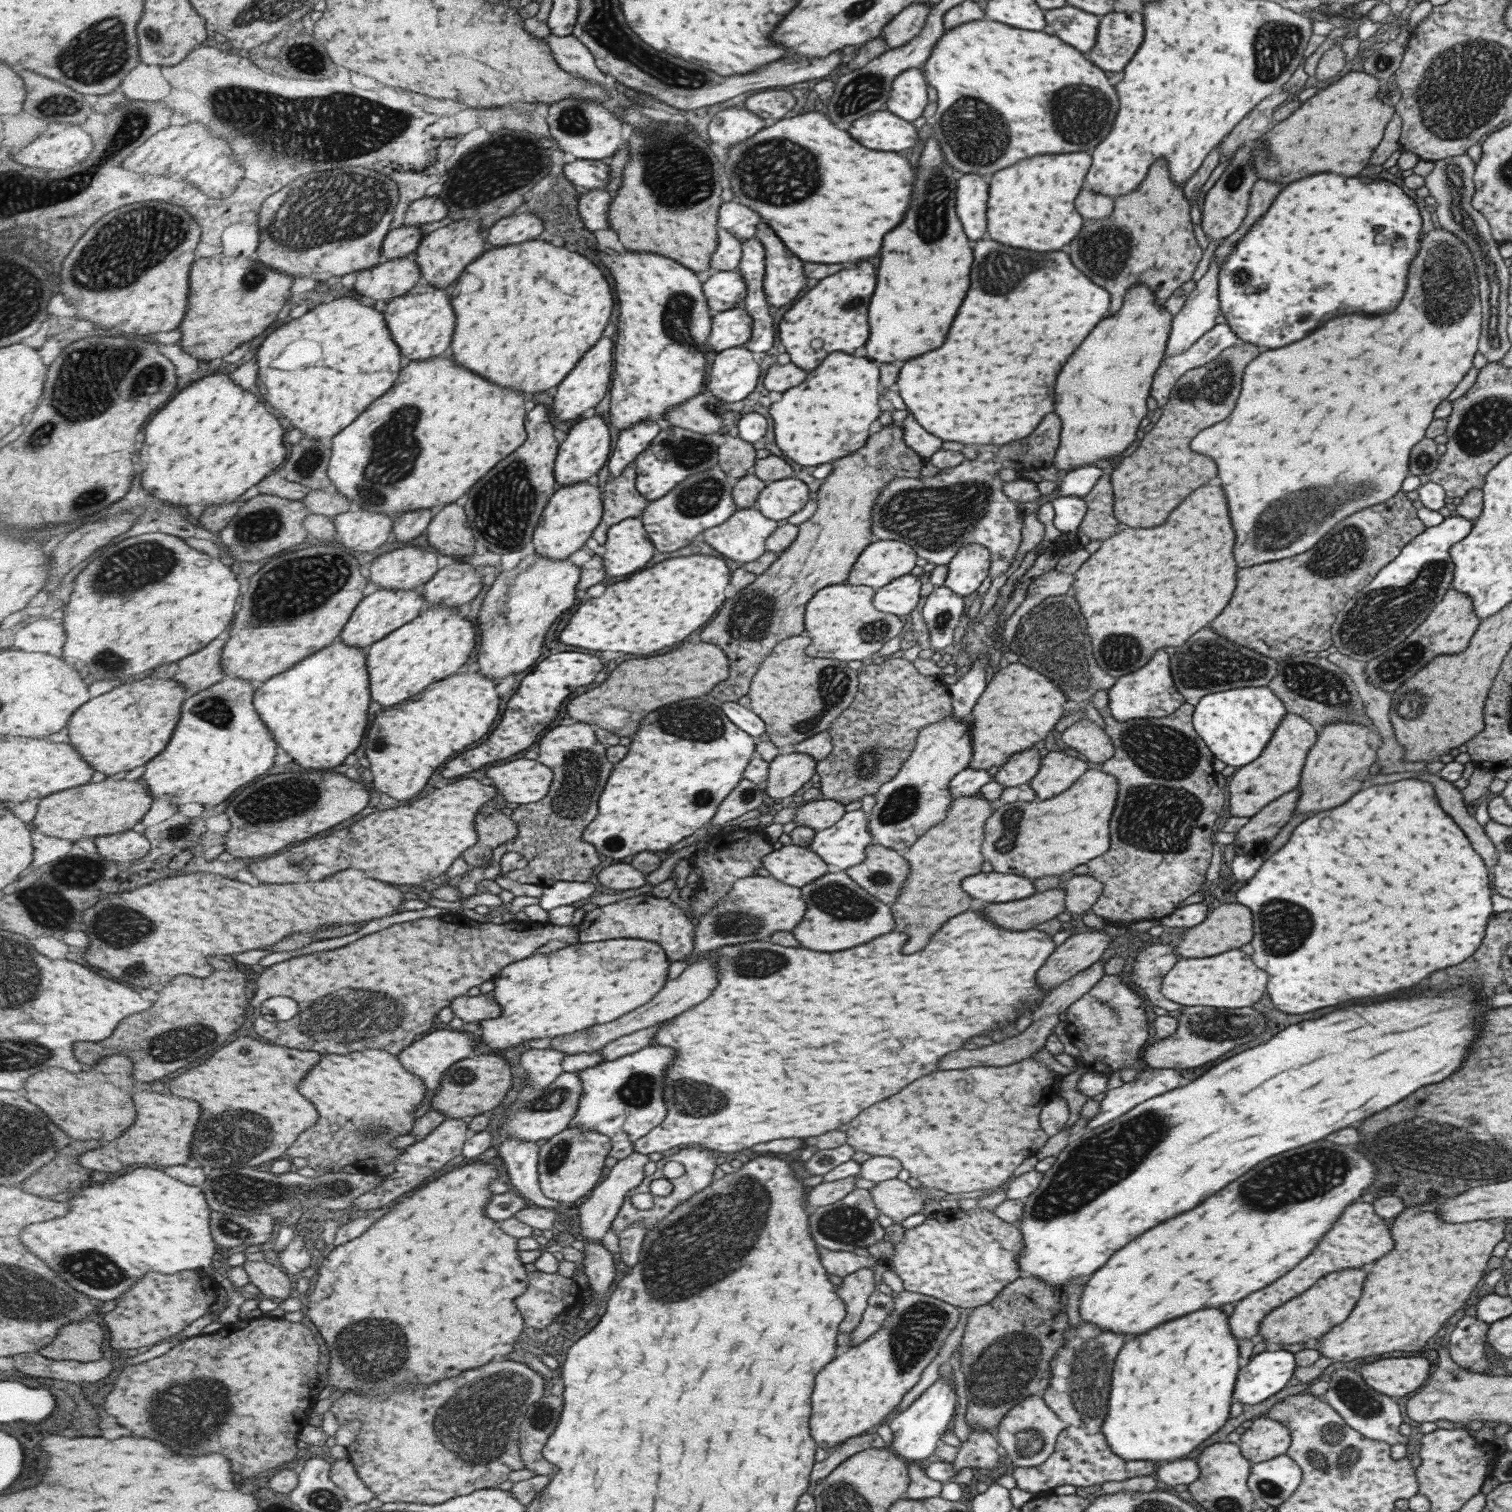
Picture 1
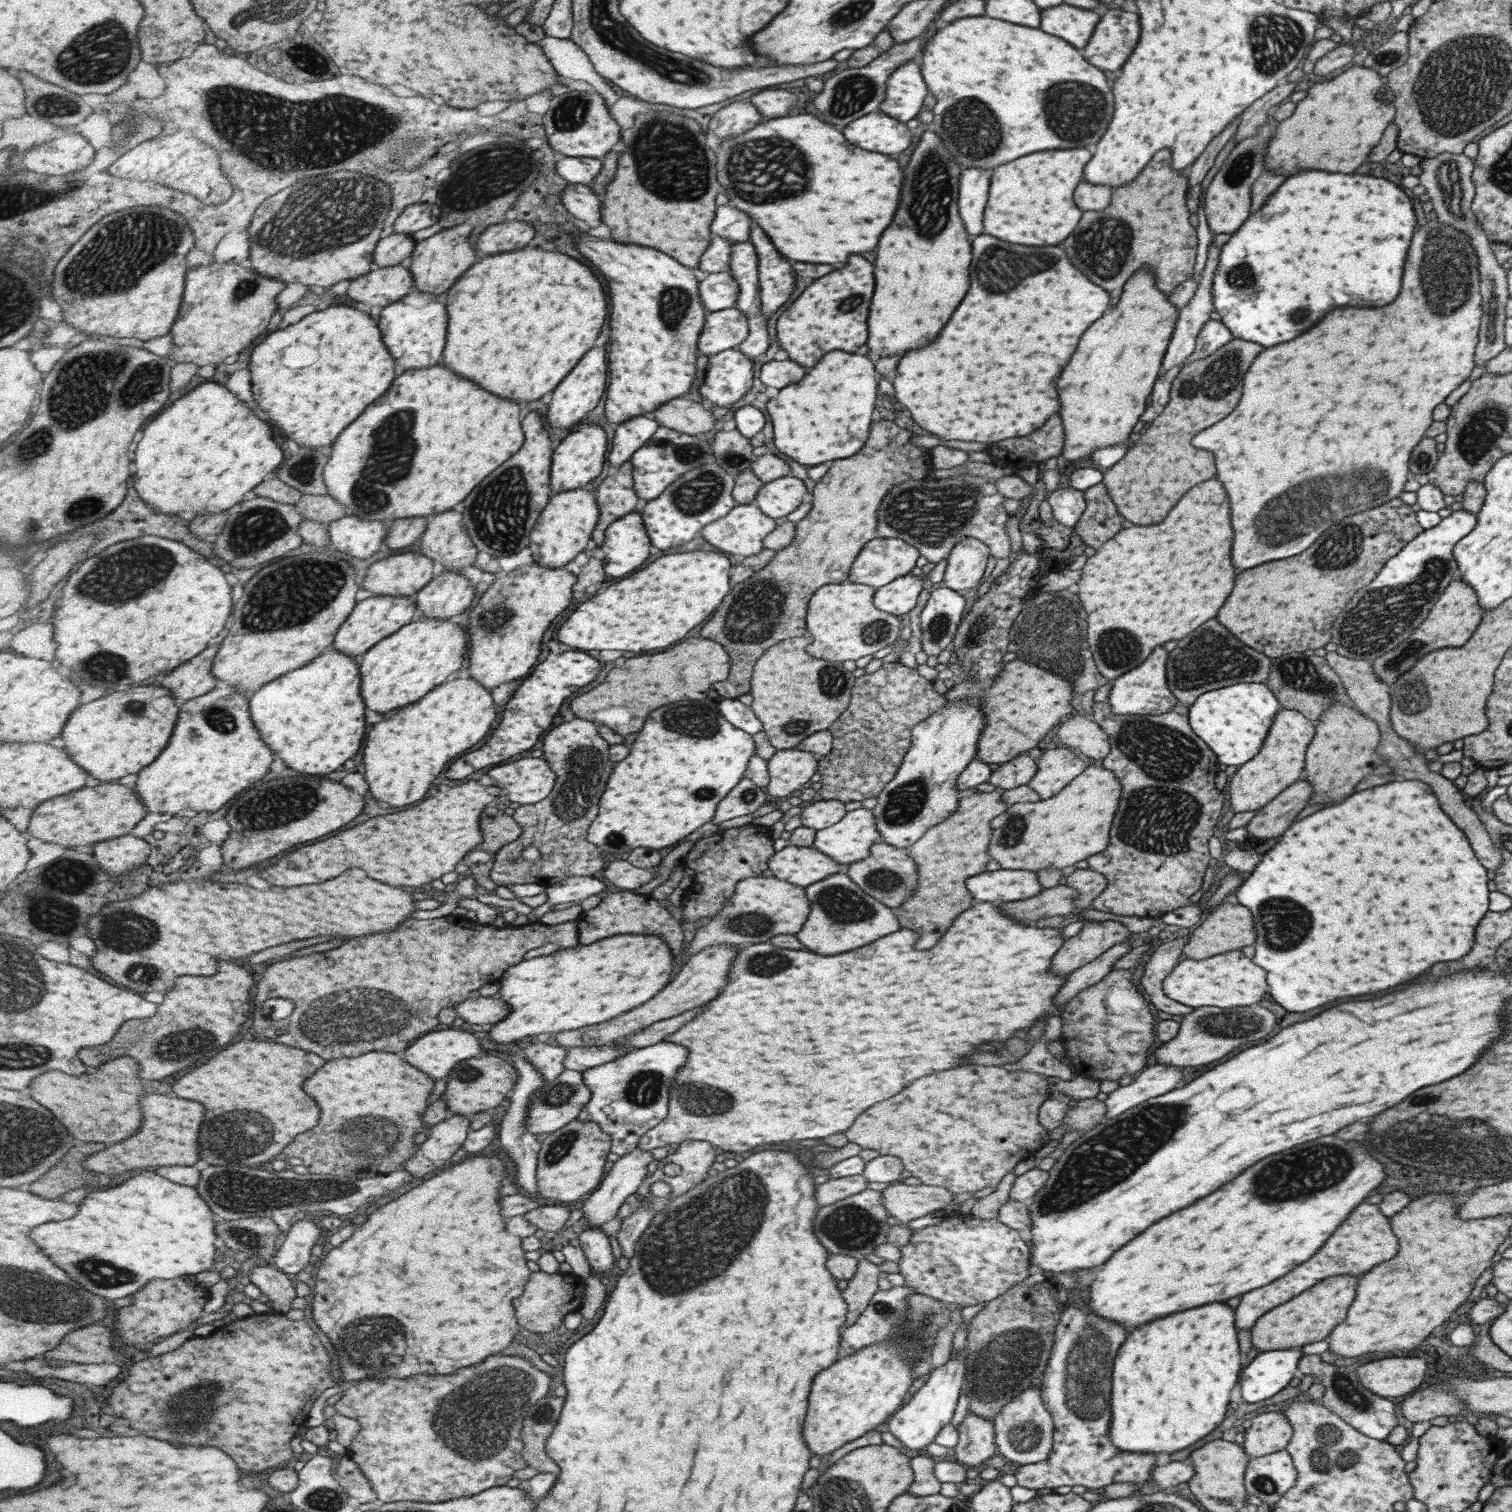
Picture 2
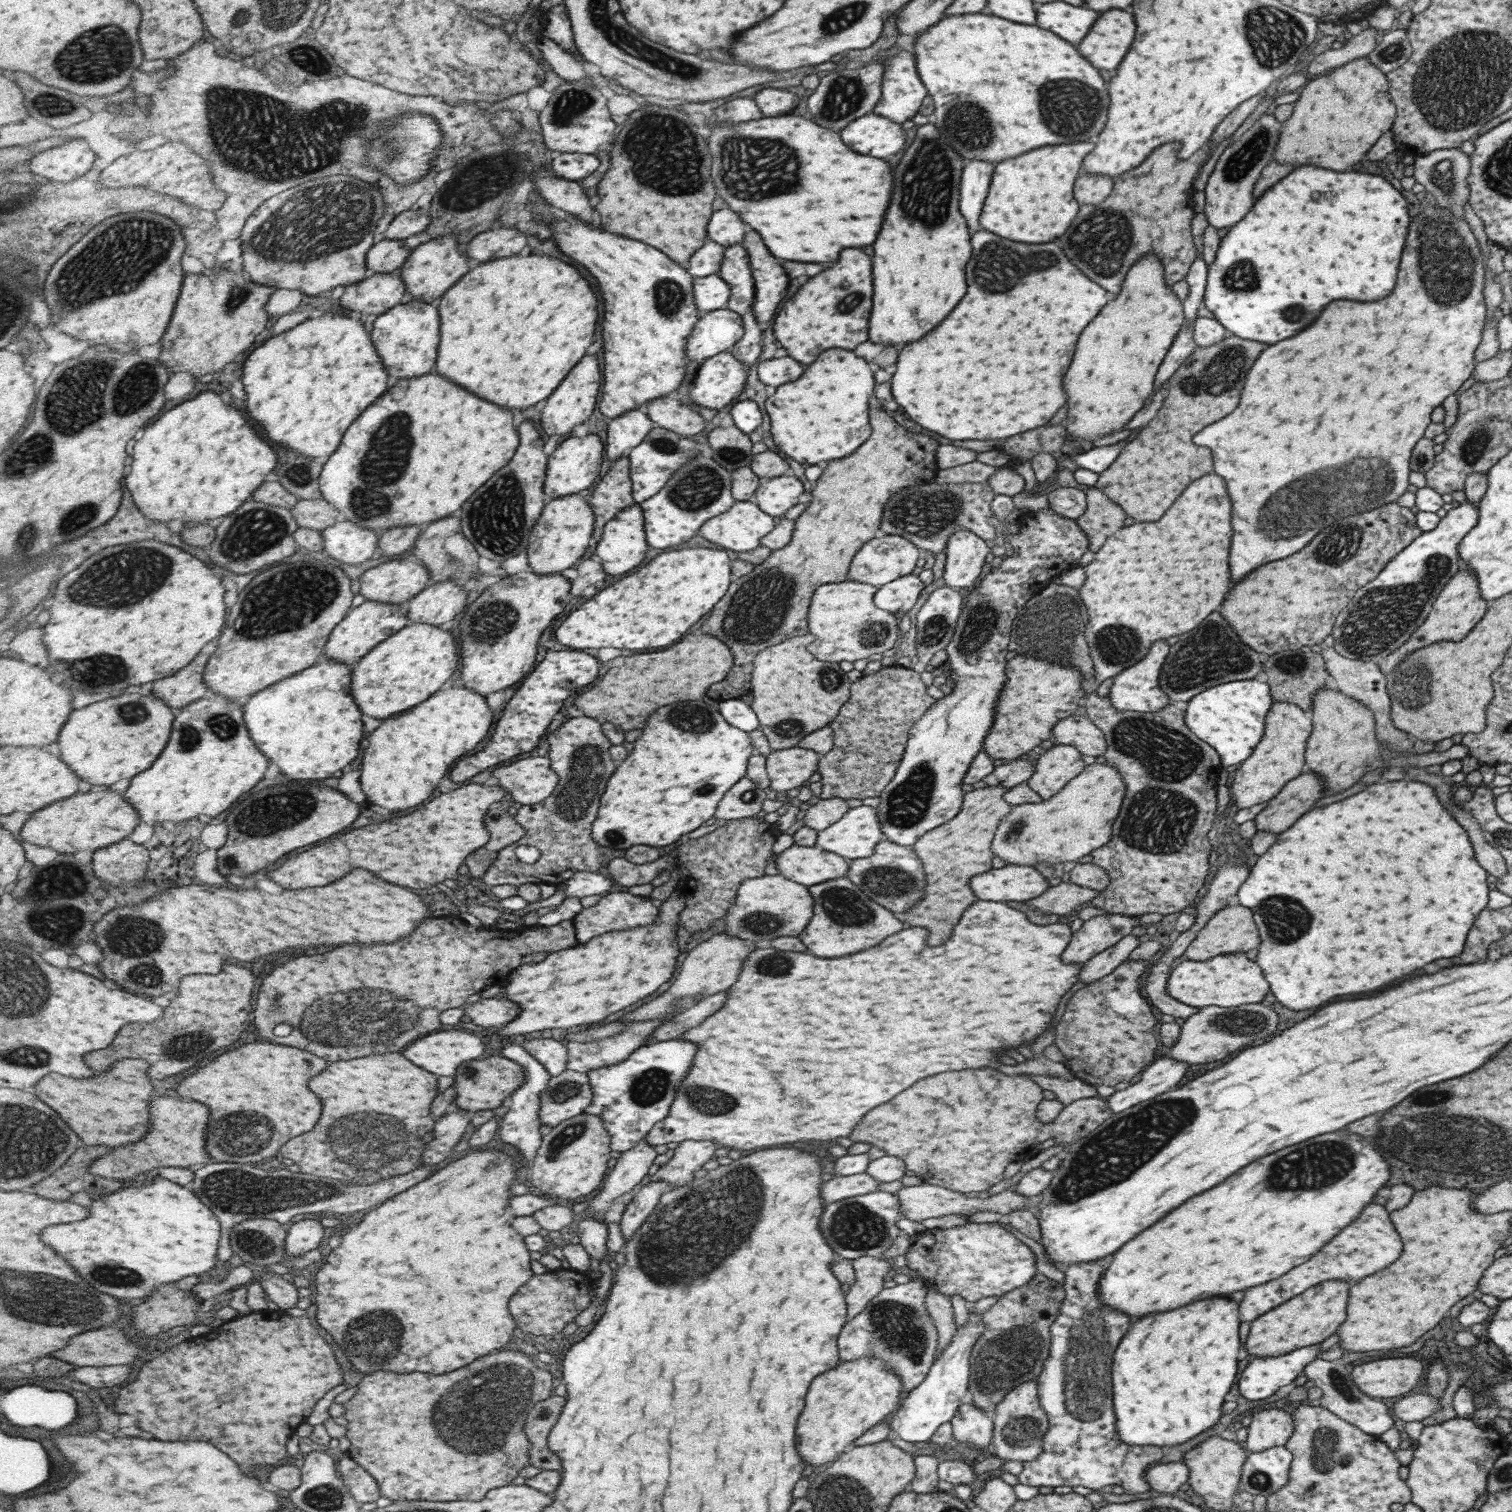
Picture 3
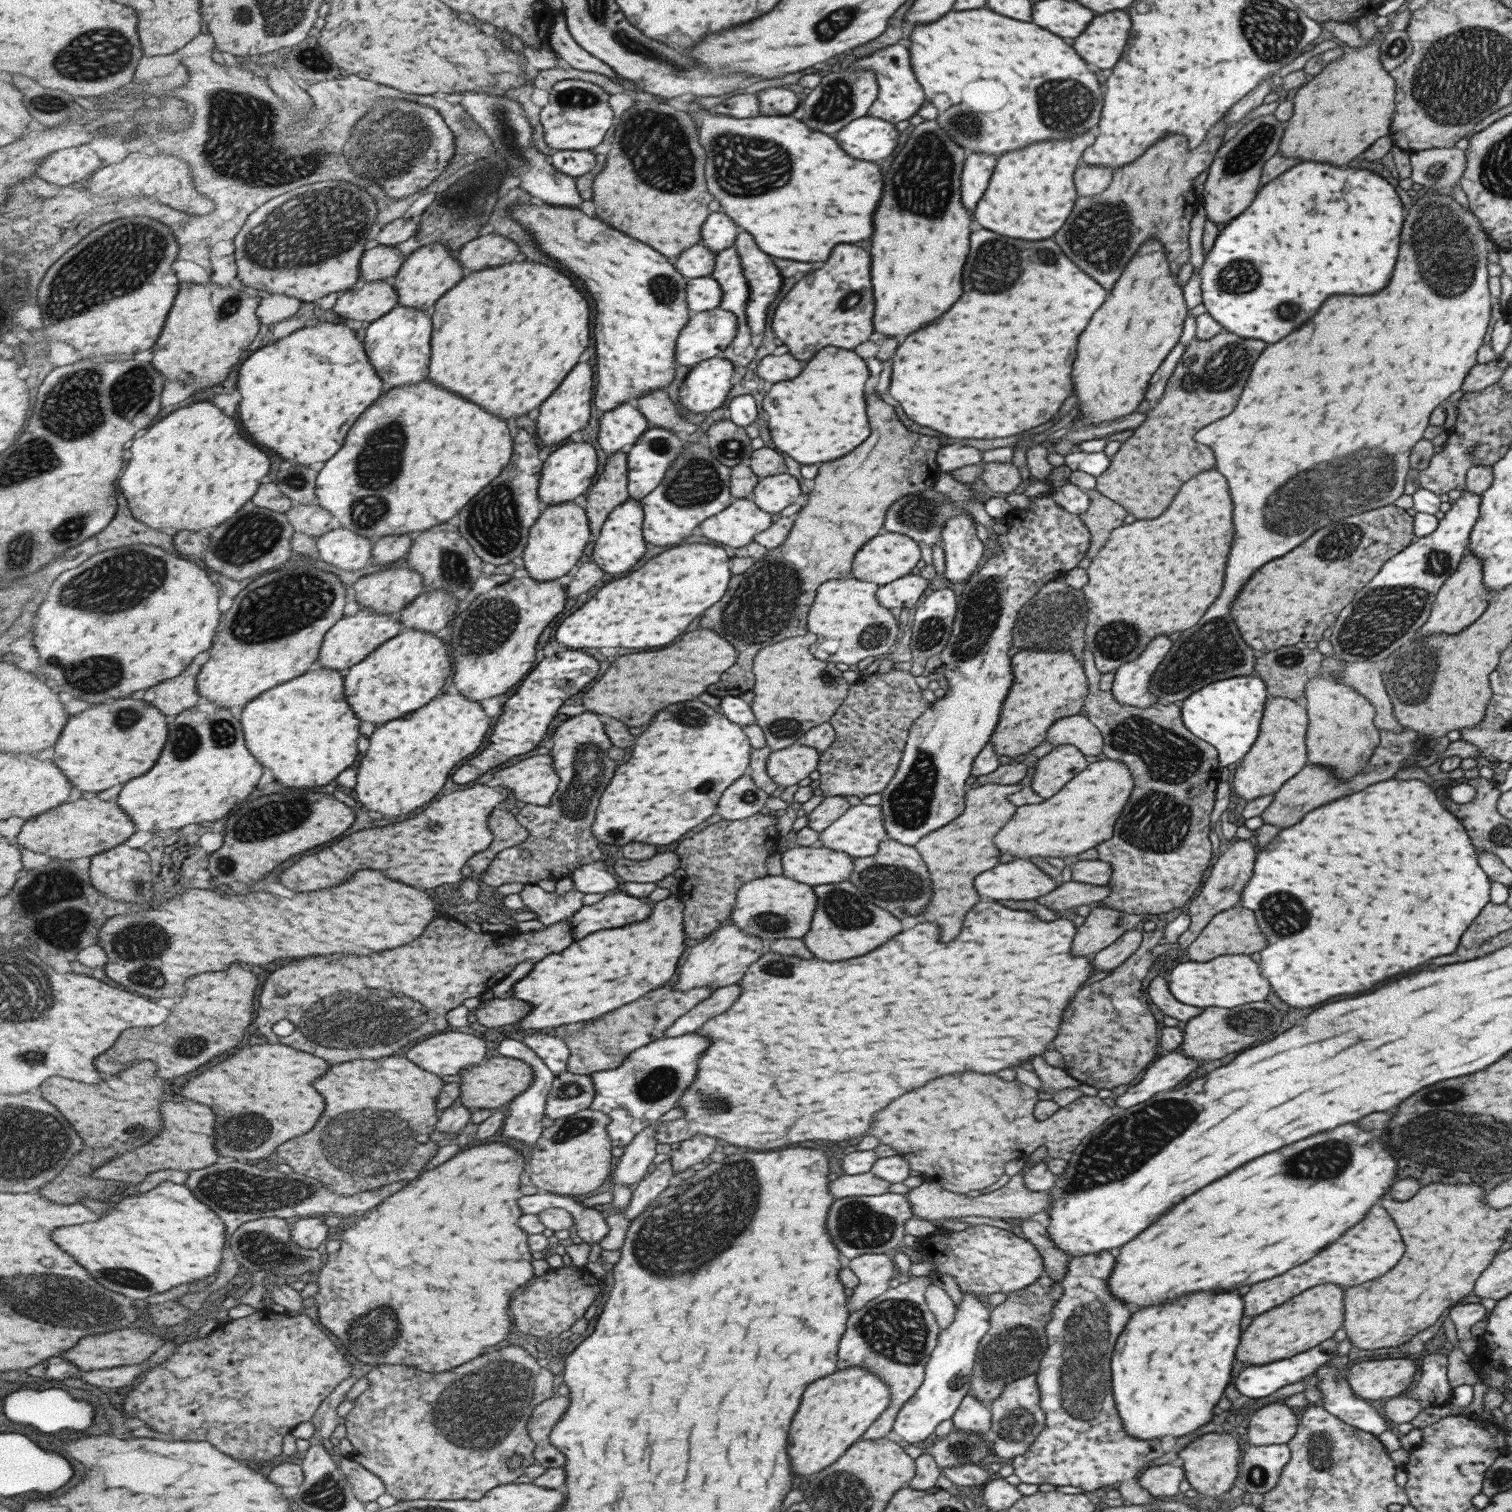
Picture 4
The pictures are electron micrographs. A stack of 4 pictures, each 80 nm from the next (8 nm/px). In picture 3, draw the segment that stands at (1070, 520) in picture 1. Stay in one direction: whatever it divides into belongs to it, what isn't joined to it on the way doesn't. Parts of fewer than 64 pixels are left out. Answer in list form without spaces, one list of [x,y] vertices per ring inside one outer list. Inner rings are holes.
[[[1058,487],[1045,491],[1049,508],[1057,514],[1075,520],[1086,509],[1086,494],[1074,487]]]

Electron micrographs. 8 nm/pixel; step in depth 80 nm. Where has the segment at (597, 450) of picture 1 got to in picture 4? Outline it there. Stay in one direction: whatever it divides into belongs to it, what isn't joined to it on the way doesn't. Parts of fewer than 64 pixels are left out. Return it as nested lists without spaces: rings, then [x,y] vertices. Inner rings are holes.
[[[572,442],[559,447],[553,451],[545,461],[542,470],[540,499],[544,508],[549,508],[553,504],[571,502],[585,494],[585,490],[593,484],[593,478],[597,476],[597,450],[590,443]]]

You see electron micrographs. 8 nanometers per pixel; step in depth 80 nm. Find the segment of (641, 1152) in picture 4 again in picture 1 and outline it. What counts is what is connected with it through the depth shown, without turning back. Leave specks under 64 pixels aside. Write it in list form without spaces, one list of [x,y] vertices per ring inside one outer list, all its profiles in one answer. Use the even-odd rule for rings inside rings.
[[[635,1152],[618,1161],[615,1166],[610,1169],[608,1177],[600,1182],[593,1190],[593,1194],[579,1207],[578,1221],[581,1227],[581,1238],[589,1239],[596,1243],[603,1243],[606,1232],[612,1228],[614,1220],[618,1217],[621,1207],[628,1200],[630,1193],[635,1192],[636,1188],[644,1182],[645,1166],[649,1162],[649,1156]]]

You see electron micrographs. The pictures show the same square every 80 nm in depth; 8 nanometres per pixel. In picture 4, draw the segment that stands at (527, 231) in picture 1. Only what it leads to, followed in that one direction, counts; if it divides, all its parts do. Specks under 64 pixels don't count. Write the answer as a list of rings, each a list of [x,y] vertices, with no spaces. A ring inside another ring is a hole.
[[[489,233],[468,242],[459,252],[458,261],[469,273],[479,272],[487,266],[503,266],[517,258],[519,245],[502,234]]]

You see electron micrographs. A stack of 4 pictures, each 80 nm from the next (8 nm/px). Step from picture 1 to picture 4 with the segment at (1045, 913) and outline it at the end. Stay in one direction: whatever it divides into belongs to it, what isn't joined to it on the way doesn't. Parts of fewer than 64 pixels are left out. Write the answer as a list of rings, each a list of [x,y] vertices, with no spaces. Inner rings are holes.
[[[1075,881],[1059,882],[1053,892],[1048,892],[1039,898],[1039,904],[1051,910],[1063,911],[1081,904],[1094,906],[1108,896],[1109,891],[1108,885],[1095,886]]]

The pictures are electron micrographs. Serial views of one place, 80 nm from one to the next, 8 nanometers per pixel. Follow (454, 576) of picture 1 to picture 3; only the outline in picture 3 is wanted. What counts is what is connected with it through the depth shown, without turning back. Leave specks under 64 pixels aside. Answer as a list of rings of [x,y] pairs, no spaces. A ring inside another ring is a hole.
[[[446,580],[430,584],[423,592],[407,602],[411,623],[425,622],[441,626],[451,622],[465,610],[467,593],[456,582]]]

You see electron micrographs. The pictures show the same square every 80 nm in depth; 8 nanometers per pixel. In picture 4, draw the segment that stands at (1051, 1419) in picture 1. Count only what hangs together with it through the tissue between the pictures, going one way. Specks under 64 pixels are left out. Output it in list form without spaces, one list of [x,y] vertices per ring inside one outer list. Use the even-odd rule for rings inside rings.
[[[1036,1373],[1025,1375],[1007,1383],[1001,1392],[989,1404],[990,1428],[986,1430],[984,1439],[990,1443],[994,1456],[1013,1458],[1028,1451],[1035,1437],[1045,1427],[1045,1418],[1040,1409]]]

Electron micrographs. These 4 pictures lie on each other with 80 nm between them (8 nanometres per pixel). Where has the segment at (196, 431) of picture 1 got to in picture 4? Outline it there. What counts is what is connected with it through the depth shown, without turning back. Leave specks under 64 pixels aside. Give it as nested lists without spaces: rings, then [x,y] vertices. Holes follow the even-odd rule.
[[[197,402],[173,411],[155,424],[143,438],[133,442],[133,458],[118,486],[129,501],[132,515],[151,528],[165,530],[210,530],[236,516],[253,497],[271,470],[271,458],[247,440],[235,418],[229,418],[213,402]]]

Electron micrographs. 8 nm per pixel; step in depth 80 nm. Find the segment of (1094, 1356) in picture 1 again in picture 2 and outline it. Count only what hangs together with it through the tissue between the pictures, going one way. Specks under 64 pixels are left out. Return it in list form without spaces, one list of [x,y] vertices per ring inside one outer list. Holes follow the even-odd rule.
[[[1079,1285],[1079,1306],[1067,1307],[1053,1329],[1053,1346],[1039,1384],[1040,1399],[1051,1414],[1053,1432],[1050,1451],[1044,1459],[1020,1466],[1014,1471],[1017,1486],[1039,1490],[1058,1486],[1101,1488],[1113,1483],[1140,1484],[1147,1481],[1155,1466],[1151,1453],[1128,1453],[1119,1450],[1108,1435],[1111,1370],[1115,1352],[1125,1340],[1125,1330],[1093,1316],[1085,1304],[1088,1286]]]

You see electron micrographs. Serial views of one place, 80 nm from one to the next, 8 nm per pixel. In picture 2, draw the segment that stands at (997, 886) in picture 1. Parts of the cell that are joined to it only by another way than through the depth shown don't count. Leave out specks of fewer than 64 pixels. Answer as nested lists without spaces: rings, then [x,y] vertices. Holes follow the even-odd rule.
[[[993,870],[965,880],[965,888],[981,902],[1013,902],[1039,894],[1042,886],[1029,870]]]

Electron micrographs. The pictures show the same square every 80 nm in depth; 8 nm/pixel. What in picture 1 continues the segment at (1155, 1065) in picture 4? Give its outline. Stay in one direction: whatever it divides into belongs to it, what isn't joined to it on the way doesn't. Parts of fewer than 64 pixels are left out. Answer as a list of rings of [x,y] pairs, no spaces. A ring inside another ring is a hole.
[[[1151,1068],[1145,1071],[1139,1070],[1133,1082],[1123,1083],[1122,1086],[1105,1091],[1105,1097],[1099,1101],[1100,1107],[1097,1114],[1086,1122],[1086,1126],[1077,1135],[1121,1117],[1148,1098],[1177,1088],[1179,1080],[1181,1076],[1175,1070]]]

